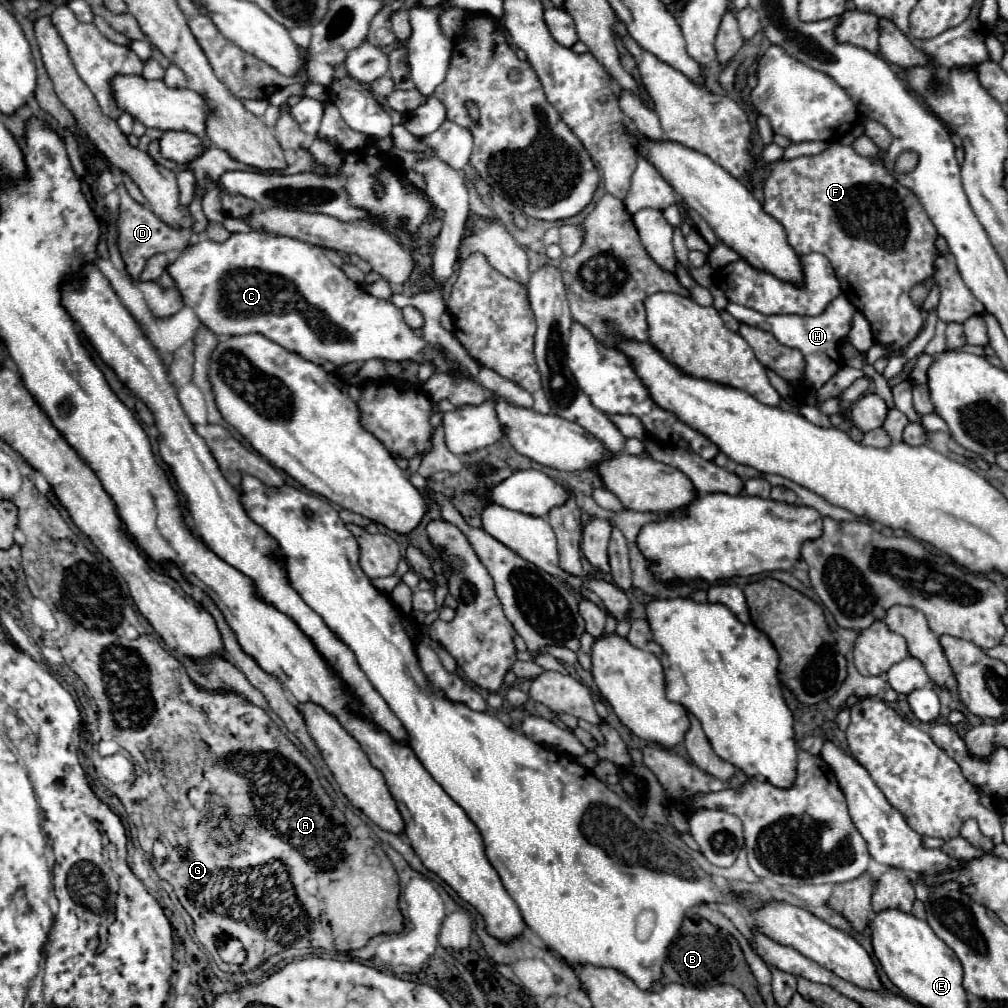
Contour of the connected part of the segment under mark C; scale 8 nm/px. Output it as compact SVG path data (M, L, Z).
M237 232L221 244L205 240L189 246L177 256L173 264L169 264L167 270L173 276L183 302L195 310L199 320L211 332L219 336L241 336L257 332L277 342L285 350L297 352L305 360L319 366L323 366L325 362L333 362L335 366L343 366L349 362L363 364L371 358L383 358L391 362L431 360L441 372L459 370L459 364L455 360L449 360L439 350L425 344L423 338L405 324L403 314L397 306L367 294L359 284L349 280L341 268L333 266L319 246L267 232Z

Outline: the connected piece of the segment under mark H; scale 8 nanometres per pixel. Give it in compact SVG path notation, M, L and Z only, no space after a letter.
M841 294L839 298L835 298L825 312L821 312L819 316L765 316L761 312L755 312L751 308L745 308L741 304L729 302L725 308L733 318L737 318L741 324L749 324L755 326L759 330L771 332L781 344L791 346L791 348L799 348L805 356L807 368L805 368L805 380L803 386L809 388L807 394L807 404L815 406L815 392L837 374L837 370L841 368L841 352L839 352L839 344L841 340L845 340L845 336L849 334L851 328L851 320L853 320L853 304L849 304L849 300Z

